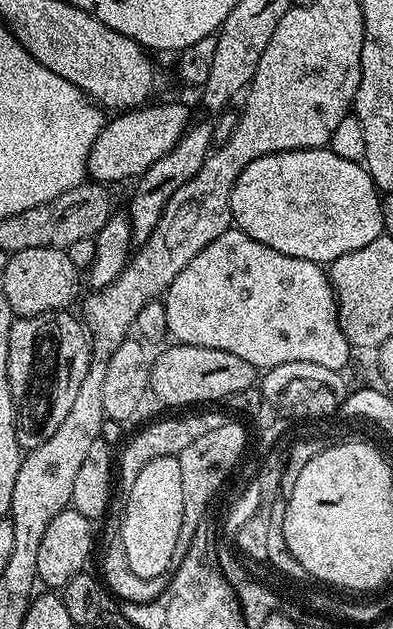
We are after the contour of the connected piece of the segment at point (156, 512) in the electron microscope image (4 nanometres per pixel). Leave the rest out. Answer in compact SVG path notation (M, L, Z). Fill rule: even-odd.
M158 456L158 460L150 460L134 484L127 487L128 499L124 502L124 523L120 526L120 542L122 552L130 564L130 572L134 576L149 578L169 573L174 562L174 544L178 544L178 528L182 528L182 512L184 511L184 493L182 492L182 468L179 457Z

